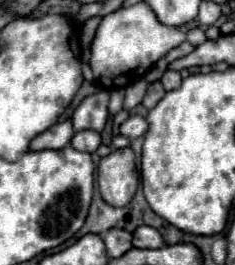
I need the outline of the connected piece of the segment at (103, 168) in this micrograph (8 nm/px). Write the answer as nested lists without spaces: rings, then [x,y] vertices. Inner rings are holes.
[[[117,149],[103,157],[97,167],[97,183],[103,201],[107,201],[113,207],[127,205],[133,199],[139,185],[133,149]]]

